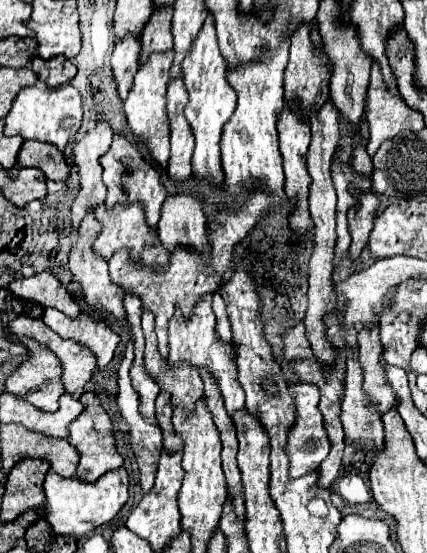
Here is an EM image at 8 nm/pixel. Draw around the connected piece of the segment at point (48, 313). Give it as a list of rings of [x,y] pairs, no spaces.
[[[47,308],[43,314],[43,322],[61,338],[75,340],[83,348],[89,348],[97,358],[99,370],[103,370],[111,362],[113,352],[119,344],[119,336],[111,332],[111,328],[107,328],[107,324],[103,324],[103,320],[95,314],[81,312],[77,318],[67,318],[63,316],[63,312]]]

